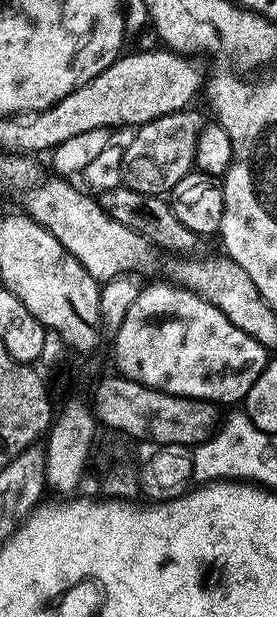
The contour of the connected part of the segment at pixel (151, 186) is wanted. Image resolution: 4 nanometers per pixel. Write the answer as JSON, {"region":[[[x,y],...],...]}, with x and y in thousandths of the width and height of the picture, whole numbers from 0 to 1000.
{"region":[[[686,180],[592,185],[487,212],[498,216],[473,224],[469,235],[455,233],[448,240],[440,290],[451,303],[538,318],[585,318],[639,305],[653,292],[690,284],[686,276],[704,271],[718,220],[733,217],[736,206],[726,185]]]}

